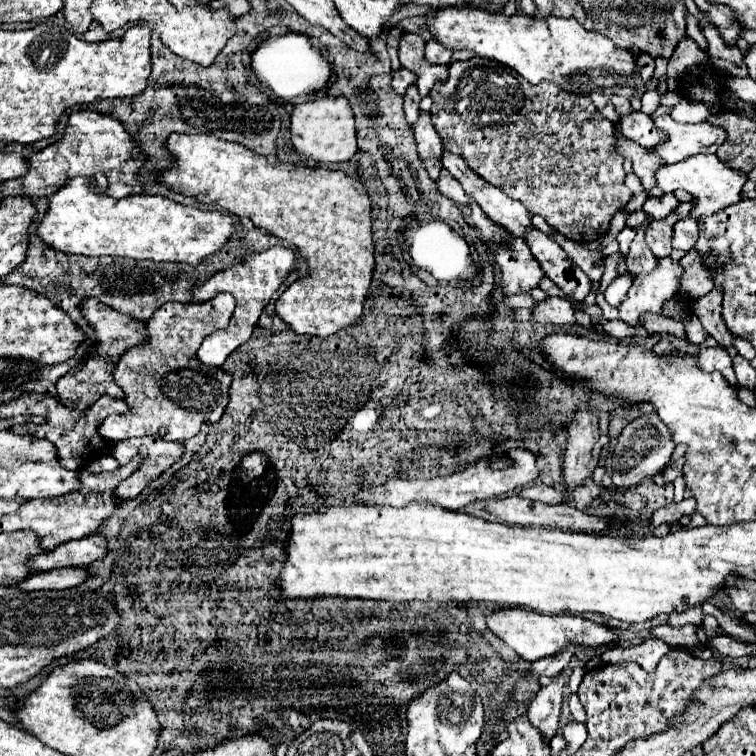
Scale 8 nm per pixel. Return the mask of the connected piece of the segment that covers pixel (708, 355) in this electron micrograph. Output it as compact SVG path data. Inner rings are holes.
M716 346L716 348L702 348L700 350L700 368L706 370L720 370L724 374L724 378L736 386L736 378L732 372L732 358L728 354L726 348Z

